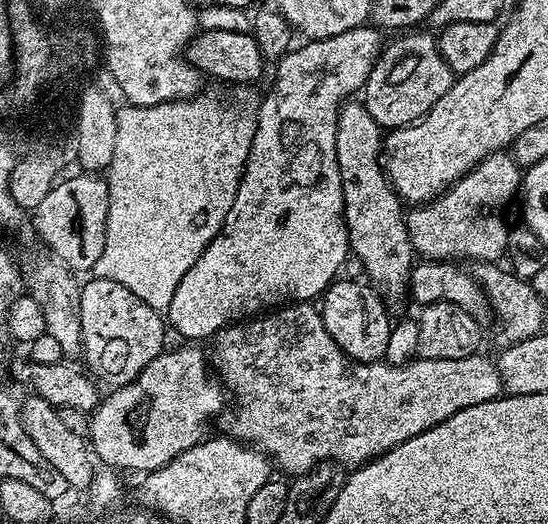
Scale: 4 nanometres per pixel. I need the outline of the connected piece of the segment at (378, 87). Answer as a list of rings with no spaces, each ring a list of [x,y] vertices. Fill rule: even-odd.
[[[407,31],[395,39],[396,41],[388,40],[384,44],[383,53],[377,59],[365,86],[365,104],[369,115],[373,115],[377,124],[387,131],[400,129],[403,125],[413,125],[422,119],[433,107],[433,103],[437,103],[437,99],[441,99],[441,95],[449,91],[453,80],[452,71],[439,53],[436,38],[430,32]]]

